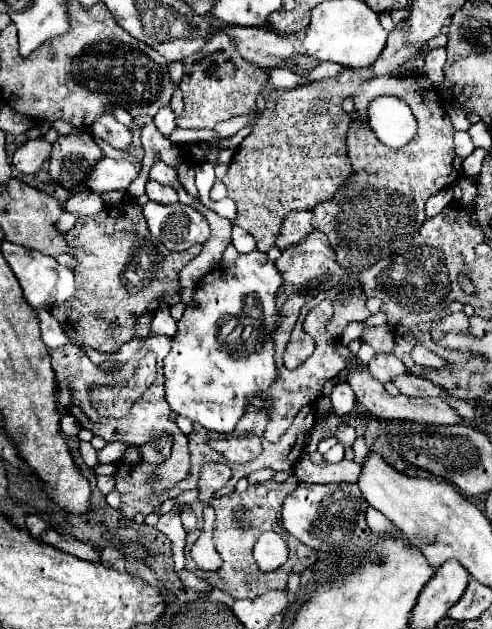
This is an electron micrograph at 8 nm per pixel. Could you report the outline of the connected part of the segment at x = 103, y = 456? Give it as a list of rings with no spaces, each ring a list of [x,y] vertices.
[[[108,443],[102,451],[98,451],[98,461],[100,463],[116,463],[116,457],[126,451],[130,445],[128,443]]]

